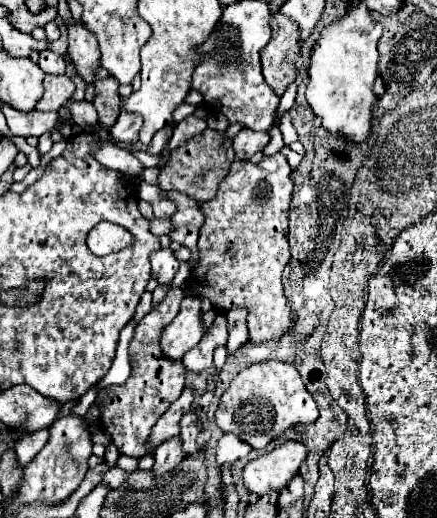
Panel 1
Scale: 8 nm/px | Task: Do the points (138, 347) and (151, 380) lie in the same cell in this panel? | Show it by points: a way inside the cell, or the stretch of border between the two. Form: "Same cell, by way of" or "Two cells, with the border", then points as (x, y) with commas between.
Same cell, by way of (151, 369)

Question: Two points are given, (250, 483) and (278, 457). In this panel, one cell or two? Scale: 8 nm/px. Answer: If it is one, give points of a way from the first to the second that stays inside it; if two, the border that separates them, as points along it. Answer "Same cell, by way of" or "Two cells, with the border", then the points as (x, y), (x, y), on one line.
Same cell, by way of (258, 484)

